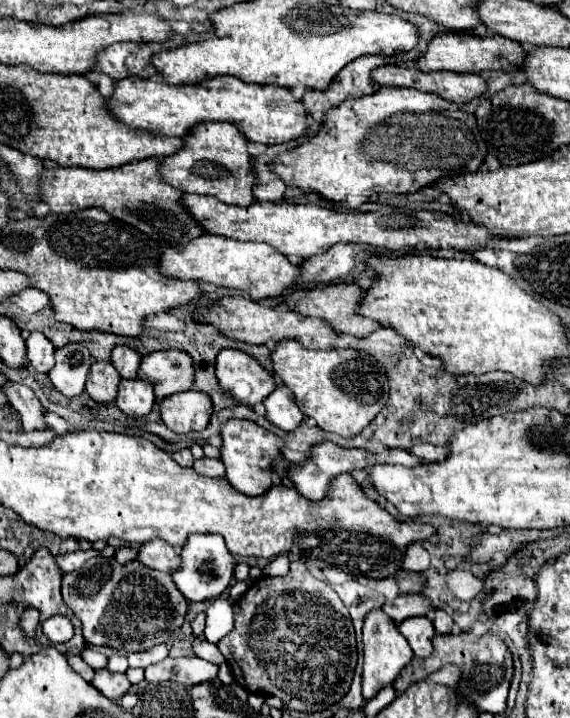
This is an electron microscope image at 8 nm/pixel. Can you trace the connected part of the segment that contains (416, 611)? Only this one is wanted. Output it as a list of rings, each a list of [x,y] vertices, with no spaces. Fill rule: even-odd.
[[[406,593],[406,595],[398,595],[394,601],[386,601],[384,603],[384,613],[388,617],[392,617],[396,623],[408,619],[408,617],[416,617],[416,615],[426,615],[430,609],[430,603],[424,595],[420,593]]]

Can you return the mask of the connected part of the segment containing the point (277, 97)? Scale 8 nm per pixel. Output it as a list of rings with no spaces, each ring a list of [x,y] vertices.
[[[230,75],[206,79],[198,85],[166,85],[138,77],[120,79],[114,83],[108,109],[116,121],[128,127],[168,137],[184,137],[194,125],[204,121],[234,123],[248,141],[264,145],[286,143],[306,133],[304,105],[288,89],[278,85],[250,85]]]

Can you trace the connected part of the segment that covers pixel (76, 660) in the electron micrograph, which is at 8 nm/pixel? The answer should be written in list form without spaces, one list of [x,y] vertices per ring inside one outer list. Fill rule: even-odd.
[[[72,655],[72,657],[68,657],[68,663],[78,671],[78,675],[82,677],[82,679],[86,679],[88,683],[92,681],[92,675],[94,675],[94,669],[90,669],[80,657],[76,657],[76,655]]]

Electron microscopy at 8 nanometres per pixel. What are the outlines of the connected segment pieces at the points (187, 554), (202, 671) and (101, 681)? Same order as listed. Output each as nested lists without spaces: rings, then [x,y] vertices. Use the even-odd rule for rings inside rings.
[[[190,535],[188,543],[182,547],[182,569],[174,571],[172,579],[188,601],[208,601],[228,589],[232,583],[234,565],[236,563],[220,535]]]
[[[166,657],[164,661],[147,667],[144,670],[145,679],[155,685],[165,681],[176,681],[186,687],[192,687],[202,681],[212,681],[216,677],[218,667],[198,657]]]
[[[106,667],[104,669],[98,669],[96,671],[96,677],[92,681],[92,685],[102,693],[106,695],[108,699],[120,699],[124,693],[128,693],[130,689],[130,681],[126,677],[126,673],[112,673],[108,671]]]

